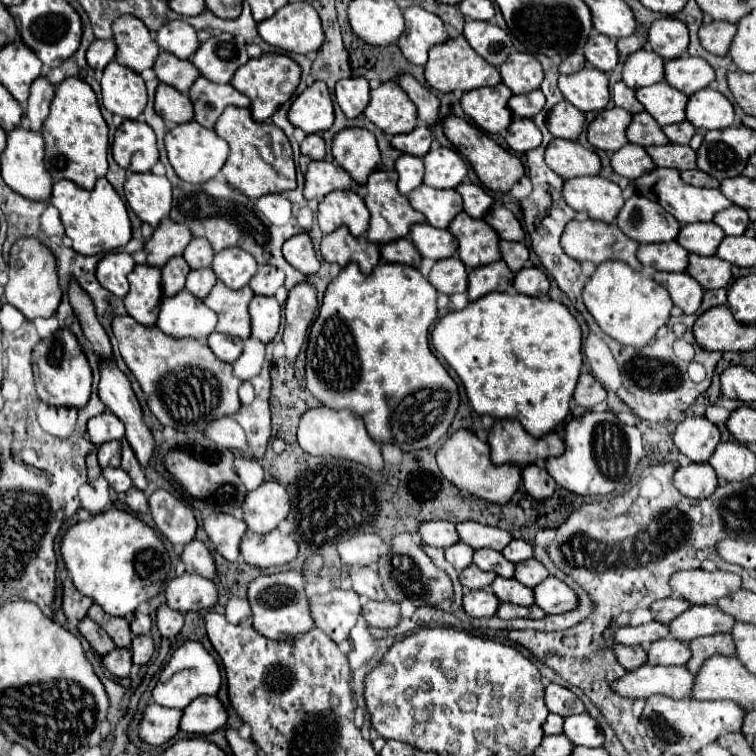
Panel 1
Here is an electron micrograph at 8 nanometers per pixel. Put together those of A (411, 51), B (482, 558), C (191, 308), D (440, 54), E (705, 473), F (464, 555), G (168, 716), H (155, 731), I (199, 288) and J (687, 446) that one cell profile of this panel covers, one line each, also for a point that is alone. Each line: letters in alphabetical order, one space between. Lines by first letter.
A
B
C
D
E
F
G H
I
J

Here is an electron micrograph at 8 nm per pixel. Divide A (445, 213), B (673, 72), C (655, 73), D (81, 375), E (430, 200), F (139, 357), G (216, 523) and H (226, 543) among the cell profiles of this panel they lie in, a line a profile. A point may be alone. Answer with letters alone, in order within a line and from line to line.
A E
B
C
D
F
G H

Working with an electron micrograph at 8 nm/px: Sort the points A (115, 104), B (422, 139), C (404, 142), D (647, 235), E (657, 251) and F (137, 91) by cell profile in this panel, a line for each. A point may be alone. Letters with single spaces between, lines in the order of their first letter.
A F
B C
D
E

